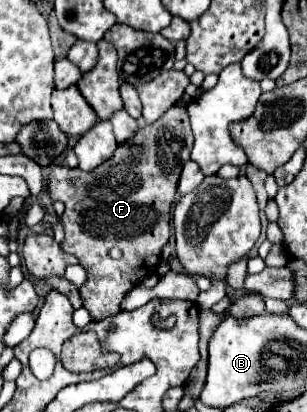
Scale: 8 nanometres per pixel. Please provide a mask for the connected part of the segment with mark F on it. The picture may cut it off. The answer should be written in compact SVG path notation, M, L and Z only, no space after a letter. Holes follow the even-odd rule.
M173 105L153 125L139 129L139 133L131 141L127 141L127 145L119 145L113 159L99 165L99 169L91 173L83 173L79 167L69 169L57 165L51 169L47 191L51 199L59 199L65 203L65 213L61 215L61 221L65 225L65 241L61 243L61 249L69 255L75 255L79 263L87 269L87 283L81 287L81 299L83 299L83 307L89 311L93 321L117 315L121 311L121 301L131 291L131 287L139 285L161 263L161 249L171 235L169 211L177 195L181 169L191 153L191 141L193 141L193 133L191 133L187 109ZM111 247L121 249L123 255L119 261L109 257Z

